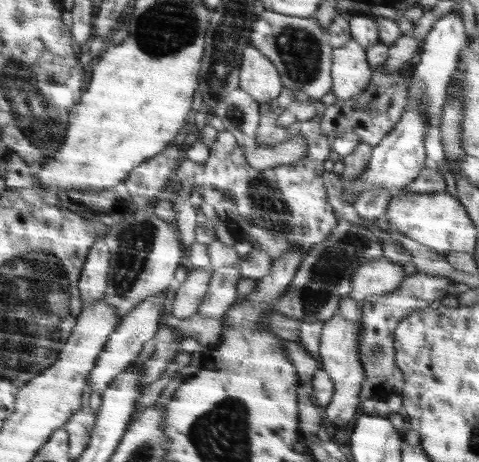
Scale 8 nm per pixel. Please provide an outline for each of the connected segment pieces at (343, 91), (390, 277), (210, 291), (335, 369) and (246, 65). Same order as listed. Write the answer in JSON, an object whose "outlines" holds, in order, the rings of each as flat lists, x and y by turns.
{"outlines":[[[350,39,344,46,333,51,332,90,338,100,349,100,360,95,372,82,373,68,369,65,368,52,356,40]],[[380,257,365,262,354,271,349,295,362,303,368,296,382,296,392,292,402,280,403,266]],[[238,266,213,268,210,284,207,286,203,301,197,314,208,320,217,320,225,316,226,311,238,299,237,283,241,278]],[[337,310,330,320,324,321,318,352,321,352,322,369,334,383,334,395,331,401,322,408,324,417,328,420,344,426,354,418,356,410,358,410,358,394,362,388,362,380,365,377,365,368,362,368,360,352,357,351,359,334,364,329,363,317,355,320,355,322,347,322]],[[250,43,243,51,240,87,250,93,258,105,274,101,284,89,274,64]]]}

